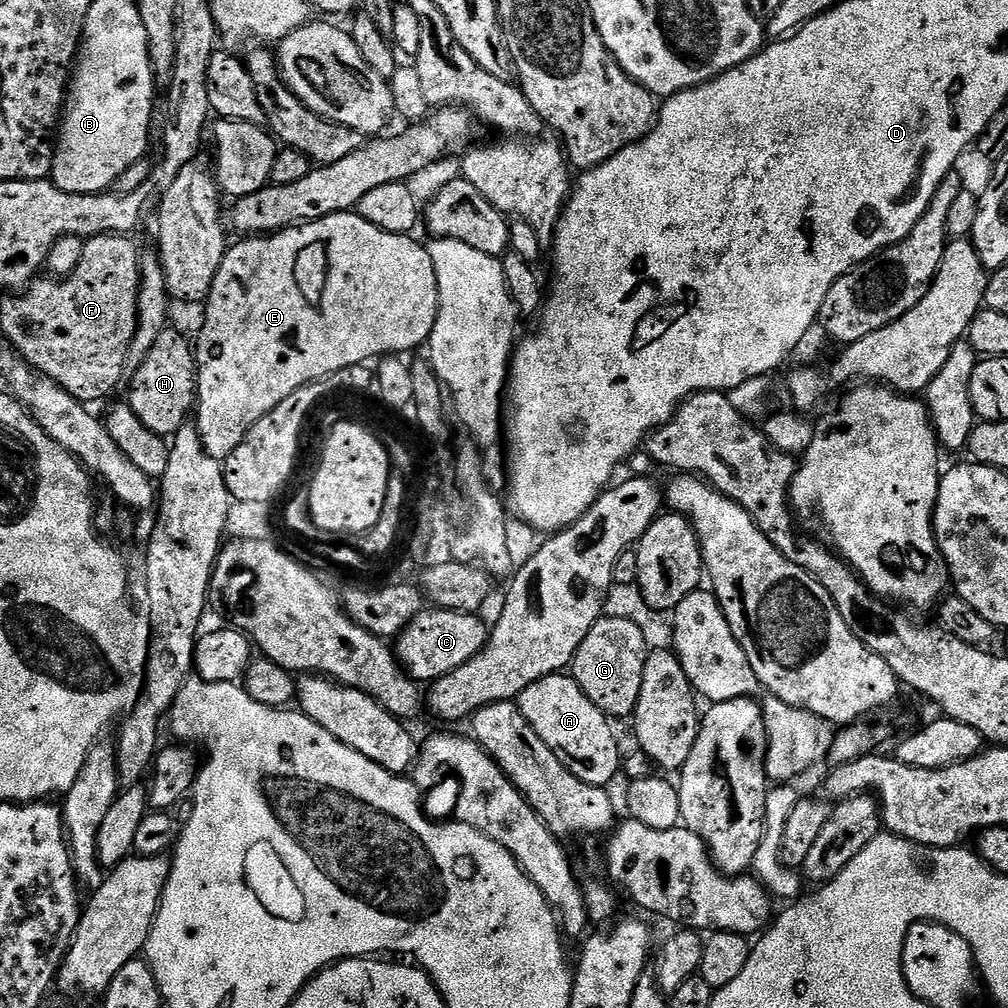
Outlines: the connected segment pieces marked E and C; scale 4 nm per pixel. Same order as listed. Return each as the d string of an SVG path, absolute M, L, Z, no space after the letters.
M355 211L335 212L326 218L309 220L291 228L283 228L280 232L270 232L263 236L249 236L240 238L224 253L222 262L218 266L218 274L214 274L214 286L210 290L208 299L203 305L204 325L200 328L200 337L195 337L194 351L196 353L196 407L194 409L194 423L202 438L202 446L210 458L223 462L227 456L234 454L234 450L246 438L246 434L274 406L286 402L294 390L324 380L336 372L346 370L346 366L368 364L377 358L393 354L408 354L415 348L423 349L432 337L432 331L438 318L440 309L440 295L438 294L438 278L434 274L434 262L430 258L427 247L412 240L411 235L399 236L390 234L370 222L366 222Z
M425 610L414 618L414 622L410 622L408 629L401 632L395 641L396 658L408 675L417 682L431 682L442 678L458 670L458 666L470 662L470 658L474 658L484 649L490 628L487 623L484 625L480 618L479 615L466 612Z

